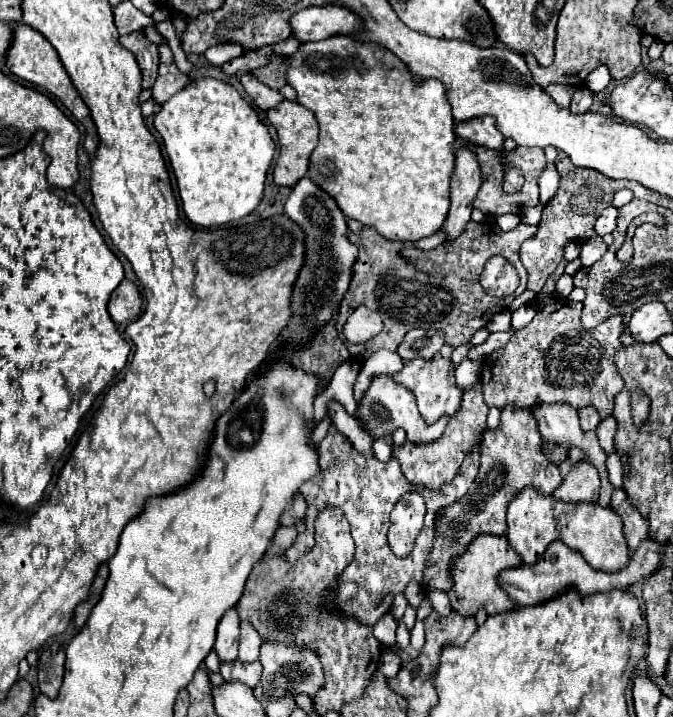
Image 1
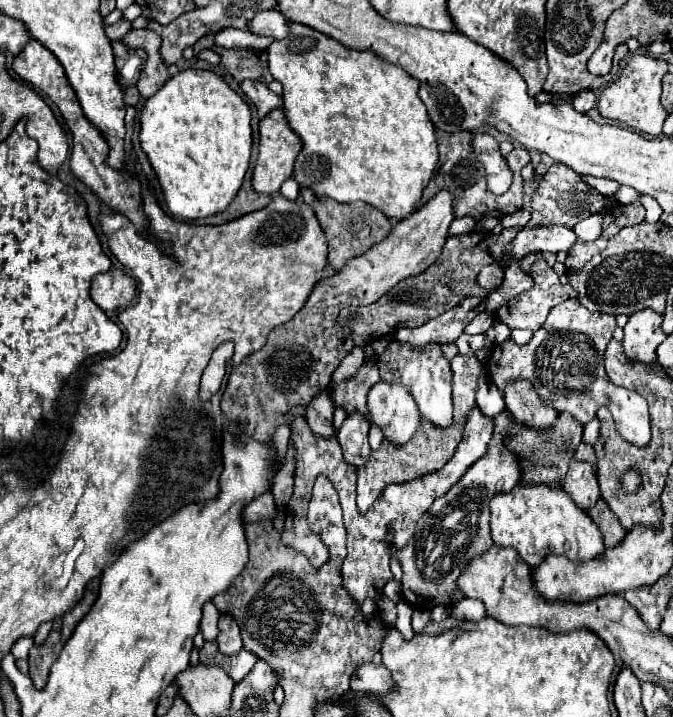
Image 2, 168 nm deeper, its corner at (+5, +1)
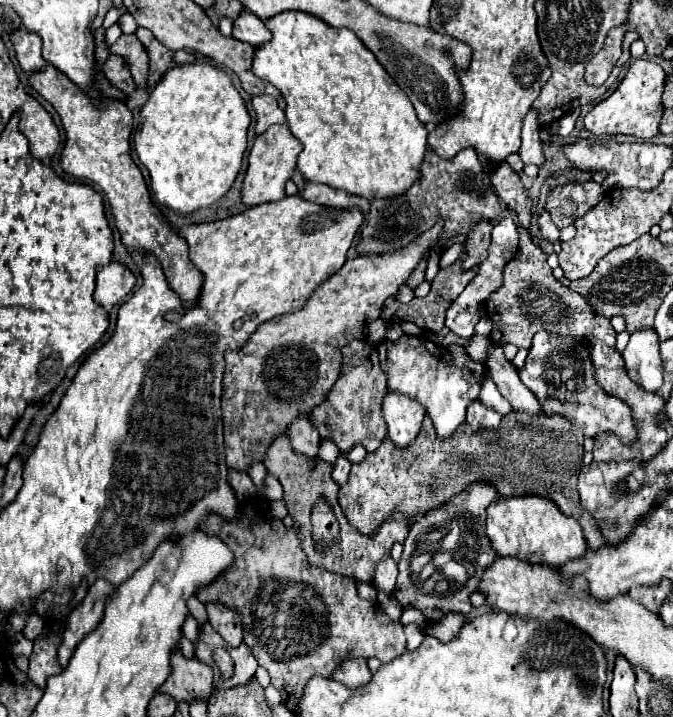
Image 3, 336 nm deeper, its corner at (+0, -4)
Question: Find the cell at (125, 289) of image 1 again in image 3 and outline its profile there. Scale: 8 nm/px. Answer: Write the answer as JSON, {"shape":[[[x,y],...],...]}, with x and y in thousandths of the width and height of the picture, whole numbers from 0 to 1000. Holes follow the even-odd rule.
{"shape":[[[165,363],[156,371],[144,374],[144,402],[141,421],[150,424],[159,435],[180,424],[201,399],[201,382],[180,365]]]}

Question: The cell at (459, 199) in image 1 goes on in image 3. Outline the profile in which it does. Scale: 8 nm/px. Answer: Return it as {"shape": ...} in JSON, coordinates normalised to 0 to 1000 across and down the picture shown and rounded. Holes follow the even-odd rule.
{"shape":[[[652,307],[637,324],[623,329],[614,340],[572,357],[522,357],[507,377],[492,382],[474,402],[468,402],[456,427],[444,435],[415,441],[415,446],[391,449],[355,488],[334,491],[334,519],[331,519],[331,603],[334,603],[334,642],[340,653],[355,658],[367,656],[373,647],[388,644],[400,619],[415,608],[426,589],[438,586],[441,577],[459,577],[474,566],[507,519],[507,483],[522,474],[536,474],[545,466],[545,455],[563,444],[569,421],[584,413],[593,399],[611,385],[617,371],[629,363],[632,349],[637,349],[658,318]]]}

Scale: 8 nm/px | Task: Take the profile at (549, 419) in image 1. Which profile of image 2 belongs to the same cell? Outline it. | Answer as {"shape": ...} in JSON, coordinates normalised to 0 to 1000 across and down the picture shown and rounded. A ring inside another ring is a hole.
{"shape":[[[779,529],[758,534],[758,540],[749,545],[749,556],[752,570],[785,598],[805,601],[808,596],[823,593],[823,584],[829,584],[823,568],[802,559],[802,554],[790,545],[790,537]]]}

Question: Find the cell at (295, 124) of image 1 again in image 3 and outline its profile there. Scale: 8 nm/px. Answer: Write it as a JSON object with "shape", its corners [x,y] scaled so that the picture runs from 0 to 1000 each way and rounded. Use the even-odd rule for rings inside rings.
{"shape":[[[426,173],[403,176],[391,187],[379,192],[379,201],[373,204],[370,212],[370,229],[367,240],[361,248],[361,262],[358,262],[358,282],[364,287],[382,287],[391,282],[412,282],[423,276],[423,254],[432,248],[438,232],[441,232],[441,218],[447,212],[444,195],[435,192],[429,184]]]}

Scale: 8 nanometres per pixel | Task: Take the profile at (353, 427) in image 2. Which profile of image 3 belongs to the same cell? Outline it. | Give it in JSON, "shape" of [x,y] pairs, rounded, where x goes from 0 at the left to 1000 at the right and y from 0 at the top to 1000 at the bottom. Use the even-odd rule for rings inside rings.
{"shape":[[[507,633],[507,636],[501,639],[501,644],[495,647],[495,669],[498,669],[498,675],[507,678],[507,675],[516,669],[519,656],[522,656],[522,644]]]}

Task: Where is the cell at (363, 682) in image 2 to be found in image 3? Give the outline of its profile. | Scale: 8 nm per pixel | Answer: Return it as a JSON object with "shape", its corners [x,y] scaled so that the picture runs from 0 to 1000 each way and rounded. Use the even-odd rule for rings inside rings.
{"shape":[[[516,918],[504,926],[504,932],[492,940],[495,948],[516,954],[519,960],[533,960],[542,957],[551,948],[551,937],[545,932],[545,921],[539,918]]]}

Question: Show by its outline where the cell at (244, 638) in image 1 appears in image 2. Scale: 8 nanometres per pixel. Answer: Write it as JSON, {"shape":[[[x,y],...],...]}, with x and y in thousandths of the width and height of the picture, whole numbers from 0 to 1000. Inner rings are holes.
{"shape":[[[330,858],[327,863],[327,886],[324,886],[324,902],[336,914],[351,914],[360,905],[360,891],[357,891],[357,874],[351,863],[342,858]]]}

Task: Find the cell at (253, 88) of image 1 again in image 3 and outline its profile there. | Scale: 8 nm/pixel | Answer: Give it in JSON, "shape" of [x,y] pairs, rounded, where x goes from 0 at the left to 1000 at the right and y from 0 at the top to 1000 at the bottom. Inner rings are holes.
{"shape":[[[379,134],[376,153],[379,153],[379,187],[391,187],[406,173],[423,173],[423,156],[412,148],[412,139],[406,134]]]}

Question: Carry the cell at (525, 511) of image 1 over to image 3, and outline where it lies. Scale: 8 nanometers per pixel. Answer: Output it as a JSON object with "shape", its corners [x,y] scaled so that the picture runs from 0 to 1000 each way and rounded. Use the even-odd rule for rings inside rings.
{"shape":[[[804,692],[738,695],[724,709],[721,731],[724,750],[730,753],[741,775],[765,775],[789,787],[837,789],[845,781],[866,778],[866,773],[872,770],[872,756],[857,725],[848,720],[837,720],[819,697]]]}

